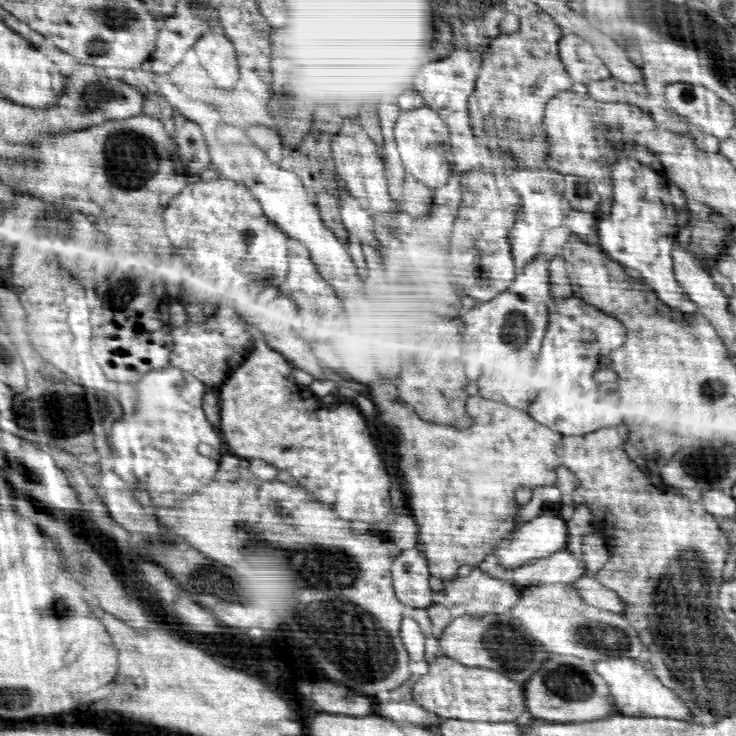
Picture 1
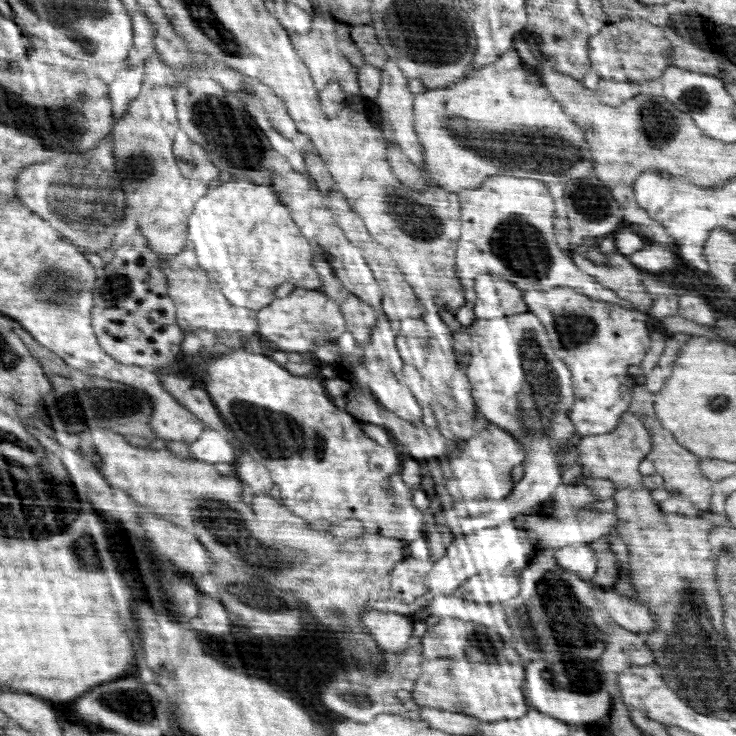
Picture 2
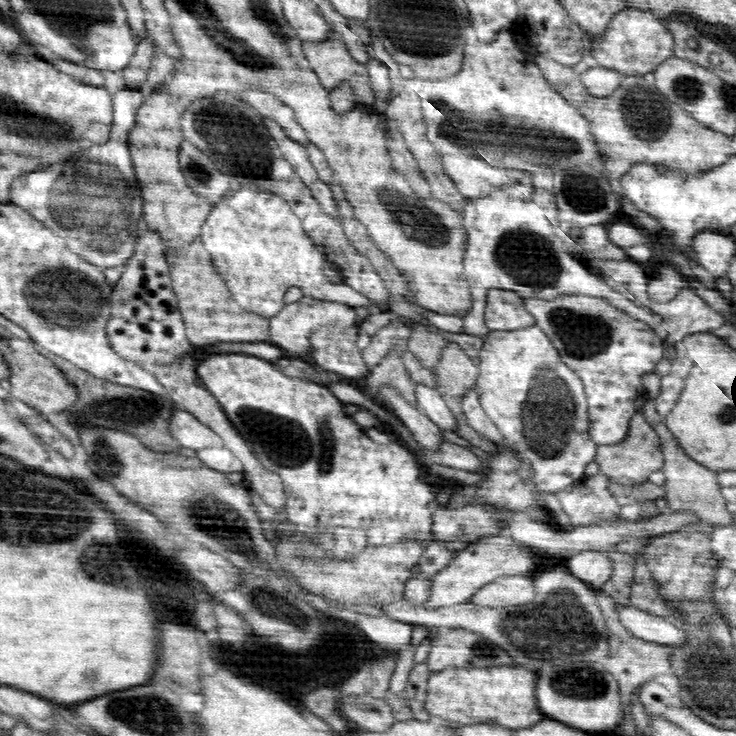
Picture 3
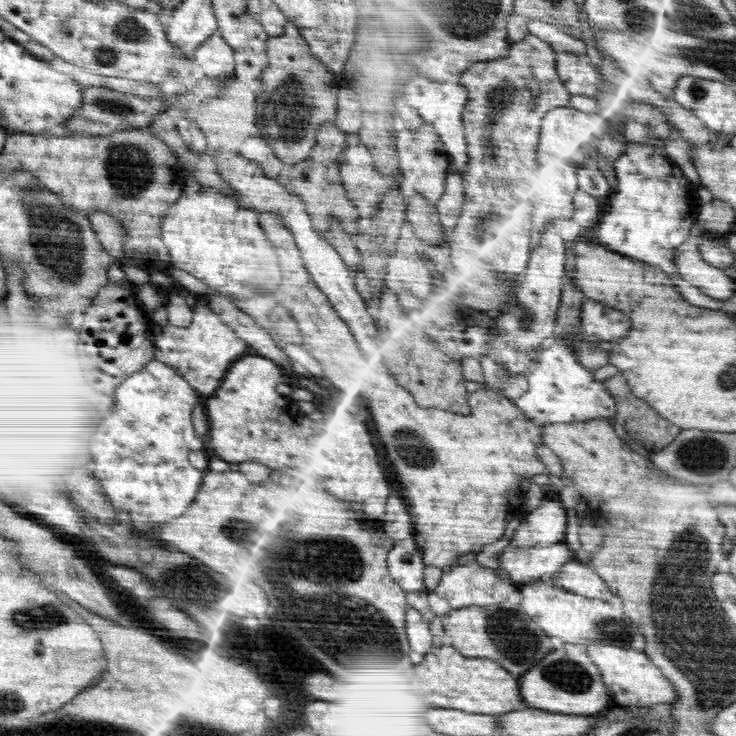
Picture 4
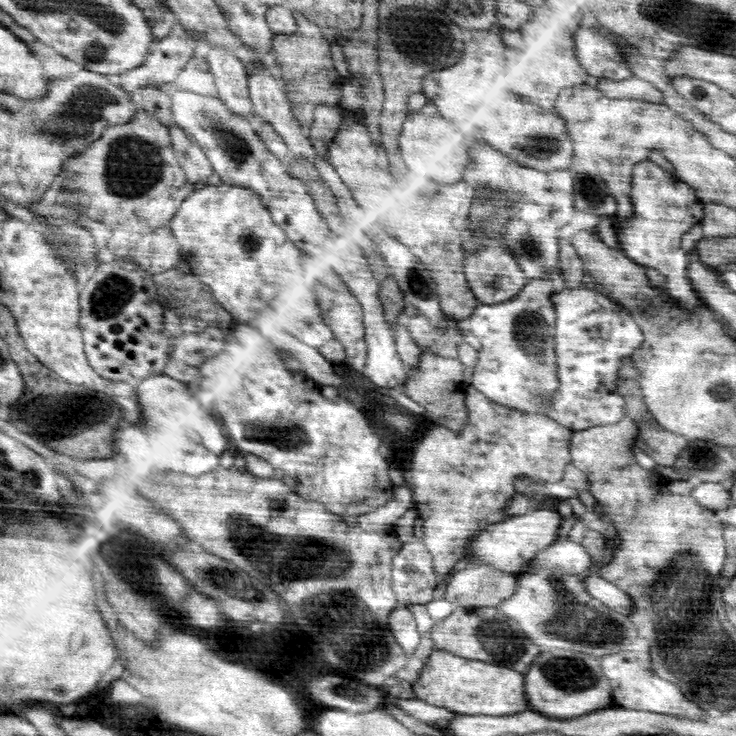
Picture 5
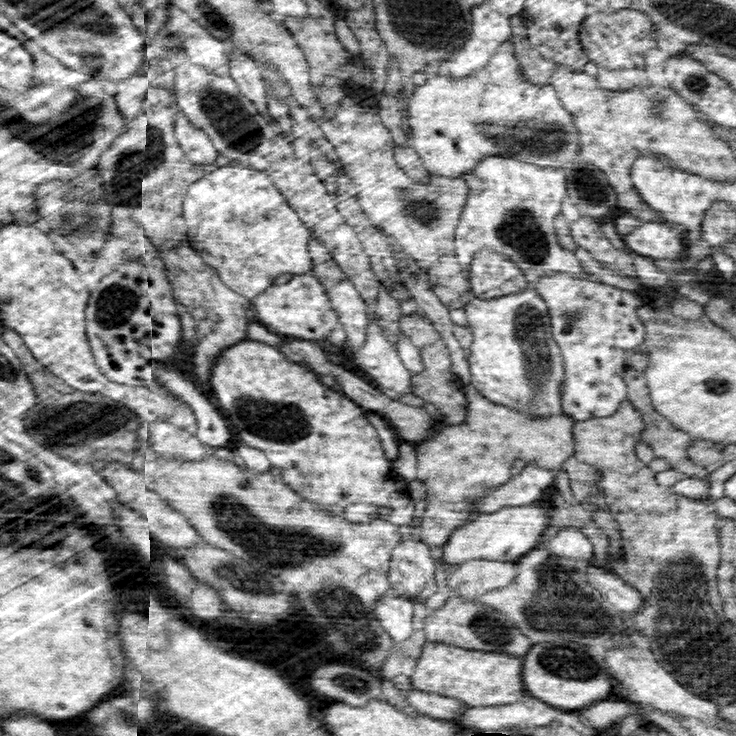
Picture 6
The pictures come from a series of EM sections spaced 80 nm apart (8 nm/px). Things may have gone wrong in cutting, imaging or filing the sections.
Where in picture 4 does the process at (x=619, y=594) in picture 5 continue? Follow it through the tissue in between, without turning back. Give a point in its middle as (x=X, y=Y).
(x=579, y=576)

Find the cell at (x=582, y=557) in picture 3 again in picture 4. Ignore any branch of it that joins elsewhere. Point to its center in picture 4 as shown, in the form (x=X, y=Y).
(x=524, y=565)

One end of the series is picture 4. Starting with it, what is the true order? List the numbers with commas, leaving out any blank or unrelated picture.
4, 1, 5, 6, 2, 3

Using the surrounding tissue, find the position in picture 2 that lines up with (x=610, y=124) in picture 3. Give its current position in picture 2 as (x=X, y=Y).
(x=618, y=133)

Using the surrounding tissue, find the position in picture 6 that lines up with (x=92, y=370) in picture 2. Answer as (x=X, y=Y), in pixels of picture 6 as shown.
(x=92, y=384)

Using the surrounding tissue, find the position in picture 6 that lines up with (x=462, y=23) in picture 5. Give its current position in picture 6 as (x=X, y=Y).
(x=466, y=4)

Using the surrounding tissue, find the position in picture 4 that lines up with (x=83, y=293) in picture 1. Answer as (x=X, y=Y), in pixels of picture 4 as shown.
(x=70, y=299)

